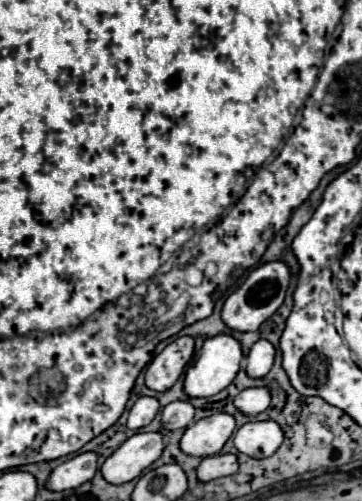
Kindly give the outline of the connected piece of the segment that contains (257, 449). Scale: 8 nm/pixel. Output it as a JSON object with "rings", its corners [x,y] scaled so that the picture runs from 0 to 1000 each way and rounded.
{"rings":[[[762,840],[680,844],[646,868],[652,896],[702,916],[729,916],[757,908],[762,896],[779,888],[779,880],[785,864]]]}

